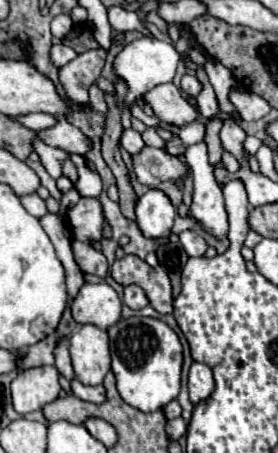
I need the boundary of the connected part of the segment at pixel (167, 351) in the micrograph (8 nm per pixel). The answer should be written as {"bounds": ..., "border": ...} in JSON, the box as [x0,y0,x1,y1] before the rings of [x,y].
{"bounds":[107,316,183,412],"border":[[[133,316],[119,320],[107,332],[111,340],[111,358],[117,390],[129,406],[141,412],[155,412],[177,398],[181,388],[183,350],[177,334],[165,322],[157,318]]]}

